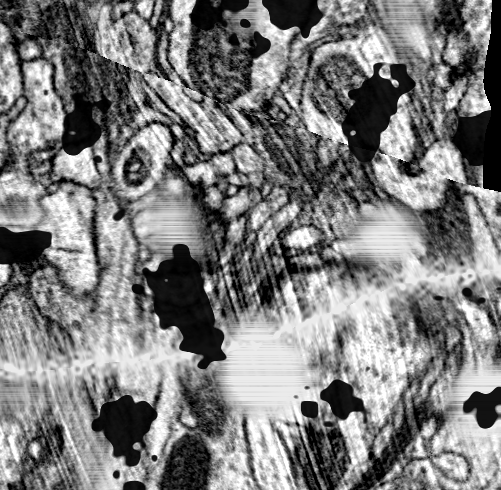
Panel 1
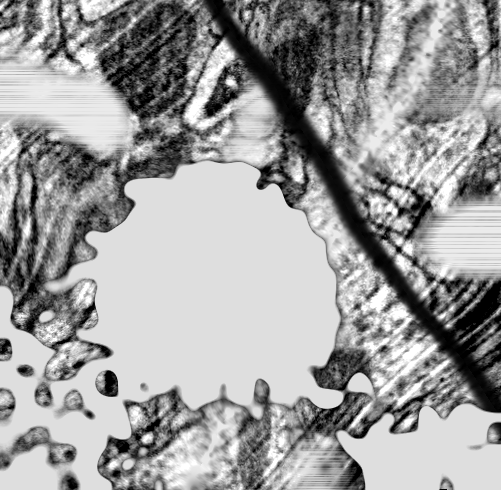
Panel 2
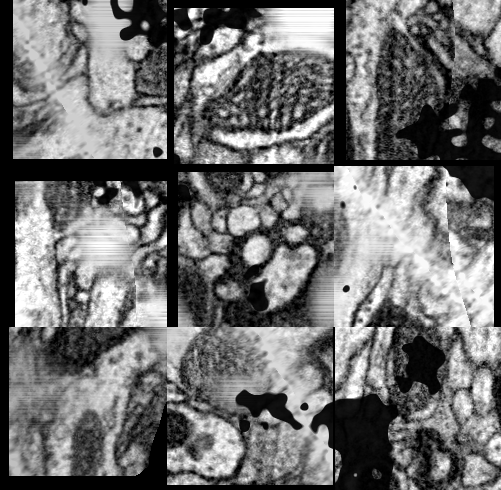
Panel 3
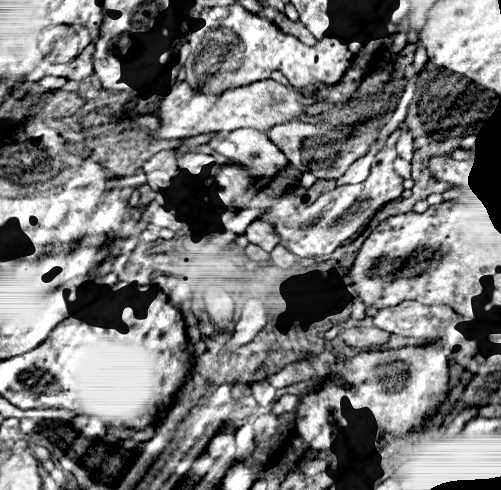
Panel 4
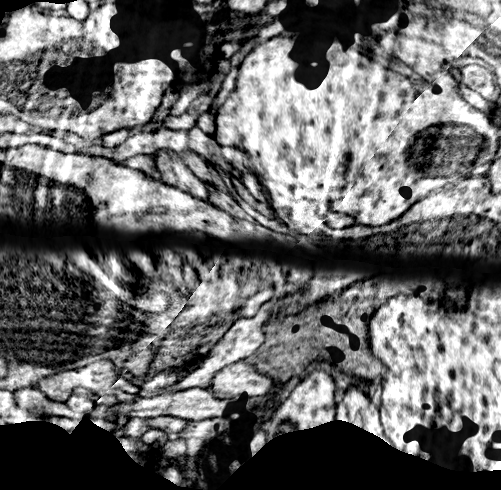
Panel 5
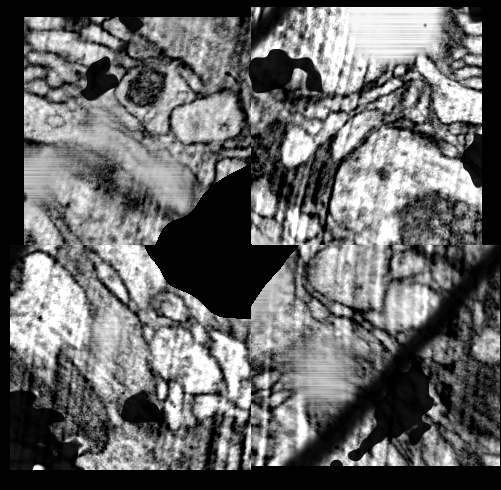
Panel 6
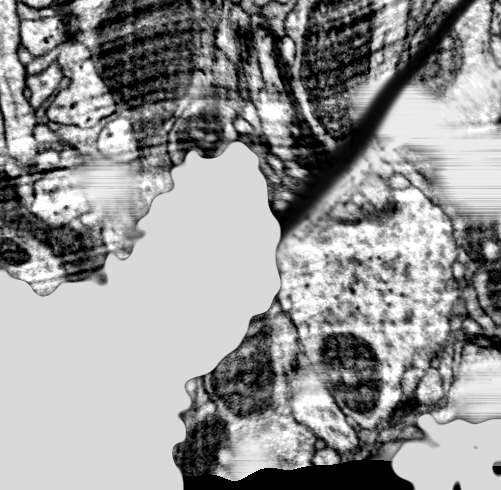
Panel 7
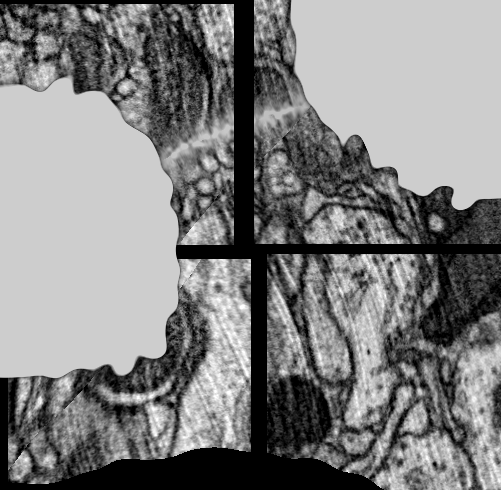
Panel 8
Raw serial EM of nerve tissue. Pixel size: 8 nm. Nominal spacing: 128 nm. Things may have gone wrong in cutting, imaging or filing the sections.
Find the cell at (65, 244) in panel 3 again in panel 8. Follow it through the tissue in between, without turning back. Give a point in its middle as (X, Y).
(190, 203)

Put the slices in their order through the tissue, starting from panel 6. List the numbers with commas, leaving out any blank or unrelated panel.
6, 2, 5, 7, 1, 4, 8, 3

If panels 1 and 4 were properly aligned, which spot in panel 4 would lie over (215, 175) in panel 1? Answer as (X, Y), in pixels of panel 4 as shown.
(258, 228)

